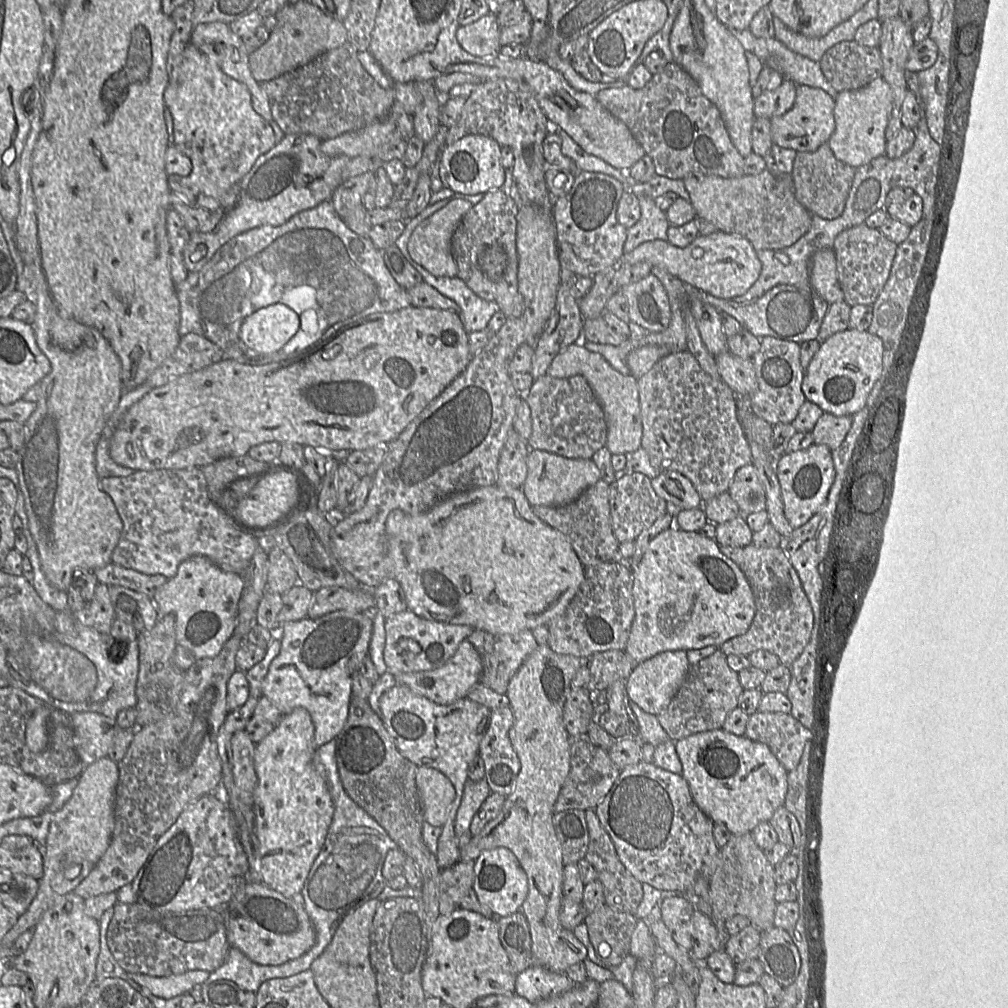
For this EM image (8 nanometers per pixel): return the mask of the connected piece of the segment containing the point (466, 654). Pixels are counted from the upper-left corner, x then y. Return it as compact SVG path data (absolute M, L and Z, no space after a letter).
M464 640L455 654L440 668L430 671L395 674L398 685L405 685L413 692L439 705L450 705L466 697L470 689L480 682L483 665L474 646Z

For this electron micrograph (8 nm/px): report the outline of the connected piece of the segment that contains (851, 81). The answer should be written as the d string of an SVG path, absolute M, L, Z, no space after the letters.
M854 40L832 46L819 64L825 78L837 92L864 87L881 77L882 73L879 48L864 46Z

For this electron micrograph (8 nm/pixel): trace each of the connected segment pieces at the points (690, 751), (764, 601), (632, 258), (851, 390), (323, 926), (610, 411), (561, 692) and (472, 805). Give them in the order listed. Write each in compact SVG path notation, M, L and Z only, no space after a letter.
M722 728L673 742L682 764L681 776L688 783L694 802L714 824L724 824L732 835L751 832L784 805L788 771L767 745Z
M750 543L743 547L723 545L720 551L737 564L748 580L754 597L755 615L745 633L725 641L718 650L727 656L748 656L756 650L766 650L775 654L780 664L790 666L809 641L814 615L800 578L784 549L781 546L757 547Z
M719 231L699 235L684 248L671 245L667 240L645 242L624 254L618 265L639 262L647 262L653 268L661 268L683 283L718 299L745 294L757 281L762 267L757 252L746 238Z
M847 328L837 332L821 342L819 350L812 357L802 382L802 391L806 400L818 405L824 412L832 413L837 416L852 416L866 406L867 396L879 379L883 368L883 342L882 340L869 333L867 330L857 330Z
M336 740L315 749L313 763L326 782L335 808L324 846L314 861L300 893L304 898L304 910L315 930L315 943L299 958L274 966L255 963L238 948L230 946L225 961L210 972L207 981L227 979L235 982L241 989L255 993L266 980L286 978L309 970L312 962L331 942L345 915L363 903L377 899L387 886L388 881L382 874L384 861L388 852L398 848L398 845L343 788L337 768Z
M570 345L552 361L546 376L569 378L583 376L599 401L607 424L605 448L612 455L626 455L641 448L643 433L641 407L637 379L633 375L622 375L600 354L588 351L584 345Z
M547 644L538 645L537 649L527 657L511 678L505 693L514 715L509 737L520 760L521 768L514 789L505 798L499 814L460 849L460 858L463 860L475 860L484 851L499 847L509 849L516 856L528 879L528 894L519 912L528 924L532 941L533 966L543 967L556 973L565 972L570 966L588 958L588 950L585 945L574 936L572 931L565 929L560 922L561 904L564 899L562 886L565 864L552 823L554 804L570 771L571 737L563 724L563 709L572 690L572 679L584 664L585 661L582 658L557 654Z
M485 779L467 780L455 820L455 834L458 837L470 834L469 828L474 815L491 793Z

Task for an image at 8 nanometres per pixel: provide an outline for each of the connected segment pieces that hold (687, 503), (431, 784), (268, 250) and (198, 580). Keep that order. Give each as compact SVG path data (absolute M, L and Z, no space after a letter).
M661 471L651 479L651 485L659 497L680 509L700 508L704 503L692 482L680 472Z
M418 767L416 785L424 808L424 819L429 825L442 827L455 799L455 788L439 770Z
M326 200L314 208L304 210L290 218L280 226L261 226L243 232L221 246L213 257L198 271L188 273L187 278L176 285L176 294L180 308L179 334L196 333L203 336L222 351L224 359L233 359L240 363L265 365L278 362L297 355L314 347L319 341L330 339L340 328L375 313L390 313L411 307L409 296L392 277L383 258L369 236L361 236L353 232L339 218L332 202Z
M193 556L180 563L176 575L157 590L152 600L159 616L174 616L177 644L187 648L196 660L213 658L233 634L245 583L242 575L221 569L205 556Z

